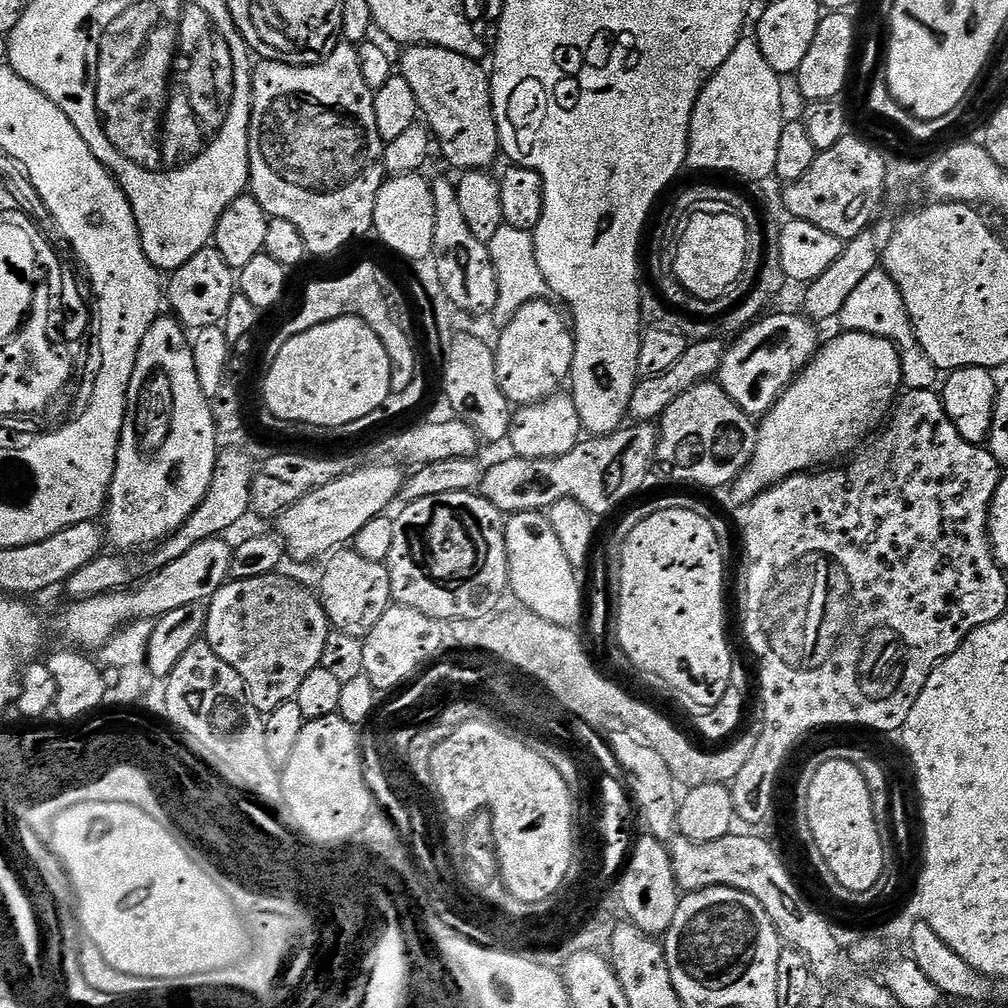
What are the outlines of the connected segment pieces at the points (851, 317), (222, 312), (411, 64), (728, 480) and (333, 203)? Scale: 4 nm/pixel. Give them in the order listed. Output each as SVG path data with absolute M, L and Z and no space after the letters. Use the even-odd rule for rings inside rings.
M877 268L851 291L843 310L840 311L838 323L841 324L839 327L843 331L870 333L872 336L880 336L898 345L903 350L902 382L909 391L931 391L935 387L933 384L938 376L937 369L932 367L923 352L915 350L915 333L904 297L887 272Z
M215 246L198 250L190 262L186 262L171 273L166 284L166 300L179 320L188 330L199 330L215 324L223 325L226 314L230 310L230 302L238 295L237 273L228 265L226 258L222 258L220 251Z
M414 44L398 56L398 72L410 82L416 95L416 107L428 115L427 127L439 141L438 148L459 170L488 170L496 155L501 155L500 135L492 109L492 82L484 64L454 50L433 44Z
M716 382L695 384L674 398L658 418L656 460L676 480L697 480L704 488L731 485L758 451L758 428Z
M341 42L319 64L283 64L260 60L252 69L252 117L248 127L250 194L269 218L286 218L298 226L309 253L332 256L351 240L373 231L378 190L386 179L384 145L376 117L374 89L362 78L357 45Z

